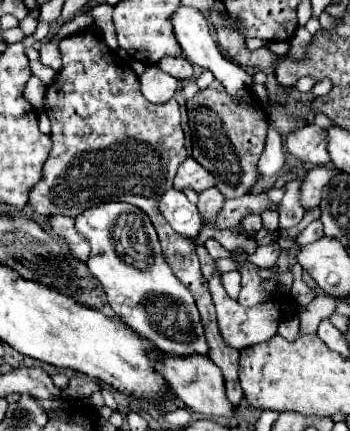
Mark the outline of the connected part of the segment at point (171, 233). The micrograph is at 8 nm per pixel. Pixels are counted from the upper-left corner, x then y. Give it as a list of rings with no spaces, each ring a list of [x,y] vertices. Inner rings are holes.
[[[86,29],[64,37],[60,41],[60,53],[62,69],[48,87],[44,101],[46,115],[52,123],[52,151],[42,169],[40,183],[30,193],[30,205],[44,217],[76,217],[84,209],[104,201],[124,201],[140,207],[150,217],[160,237],[166,263],[196,299],[208,343],[208,357],[222,369],[226,397],[238,407],[242,401],[242,387],[238,381],[240,353],[222,339],[210,289],[200,271],[196,245],[188,237],[180,237],[158,211],[160,195],[172,187],[176,167],[188,157],[178,101],[150,103],[140,91],[136,73],[130,71],[130,65],[120,59],[96,31]]]

